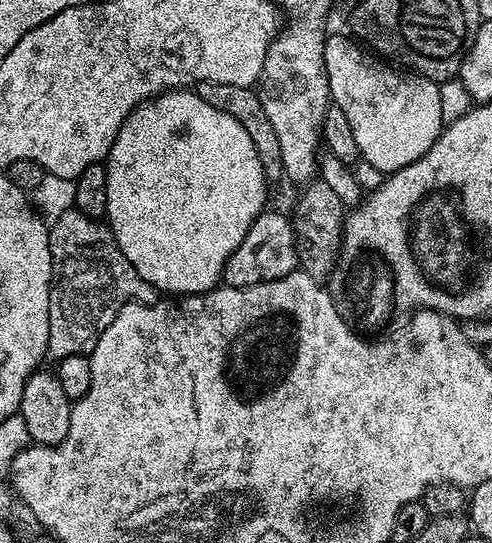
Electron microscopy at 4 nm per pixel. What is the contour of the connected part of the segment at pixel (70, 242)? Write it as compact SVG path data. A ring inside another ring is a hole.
M77 210L69 211L61 217L54 220L50 225L49 231L51 233L51 246L54 253L54 259L57 261L58 271L71 272L67 276L67 281L63 284L63 289L58 289L57 292L57 319L52 323L51 326L51 337L48 340L47 351L50 355L54 357L56 361L64 360L66 356L82 356L84 354L90 353L91 349L95 347L96 342L99 340L99 336L105 329L109 326L109 322L113 322L113 318L117 318L117 314L123 307L132 302L151 302L156 299L157 292L156 289L152 288L149 282L145 282L141 278L141 274L137 274L137 270L133 270L133 266L129 262L129 258L125 258L125 254L121 254L121 250L115 244L115 234L111 231L110 227L106 223L91 220L85 214L81 214Z

